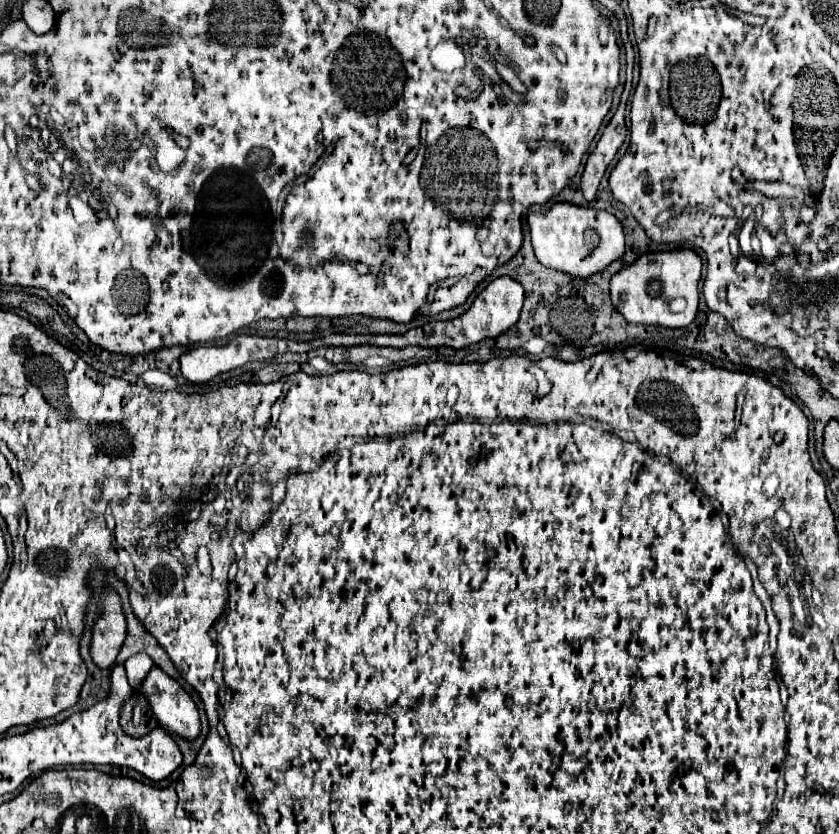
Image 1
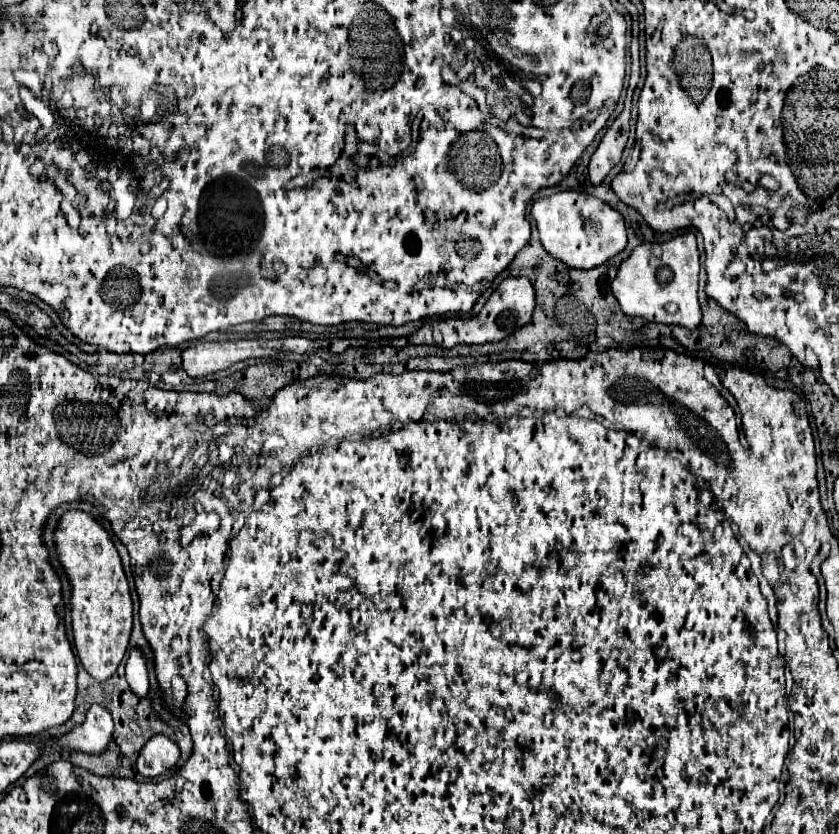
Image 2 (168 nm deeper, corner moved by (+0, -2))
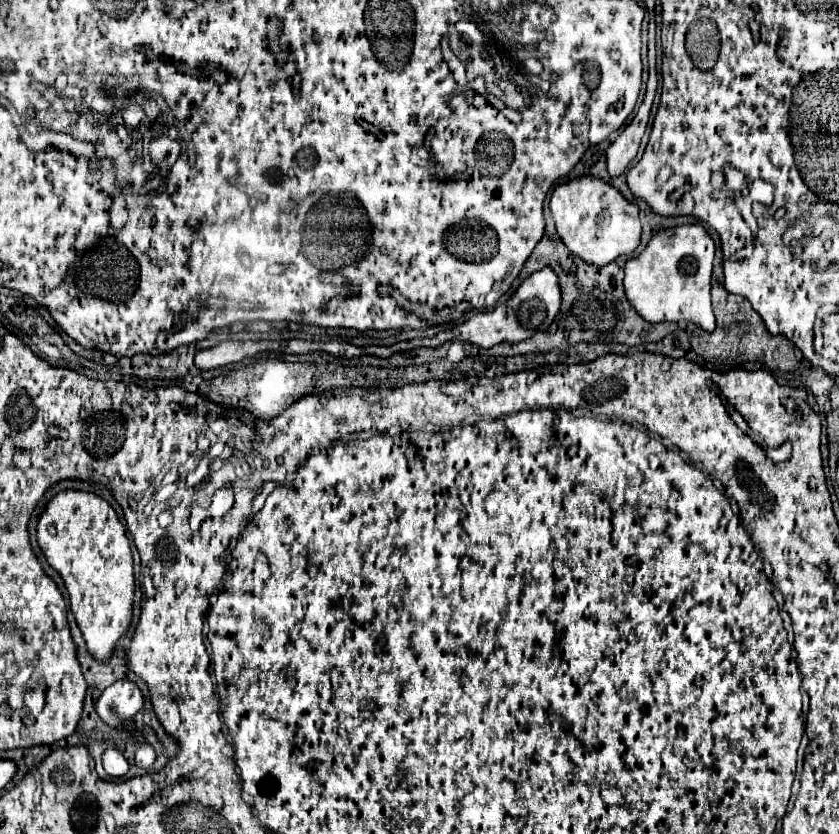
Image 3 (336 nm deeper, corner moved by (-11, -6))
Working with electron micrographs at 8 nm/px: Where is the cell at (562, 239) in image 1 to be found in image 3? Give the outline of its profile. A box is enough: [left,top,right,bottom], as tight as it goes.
[550,175,640,267]

